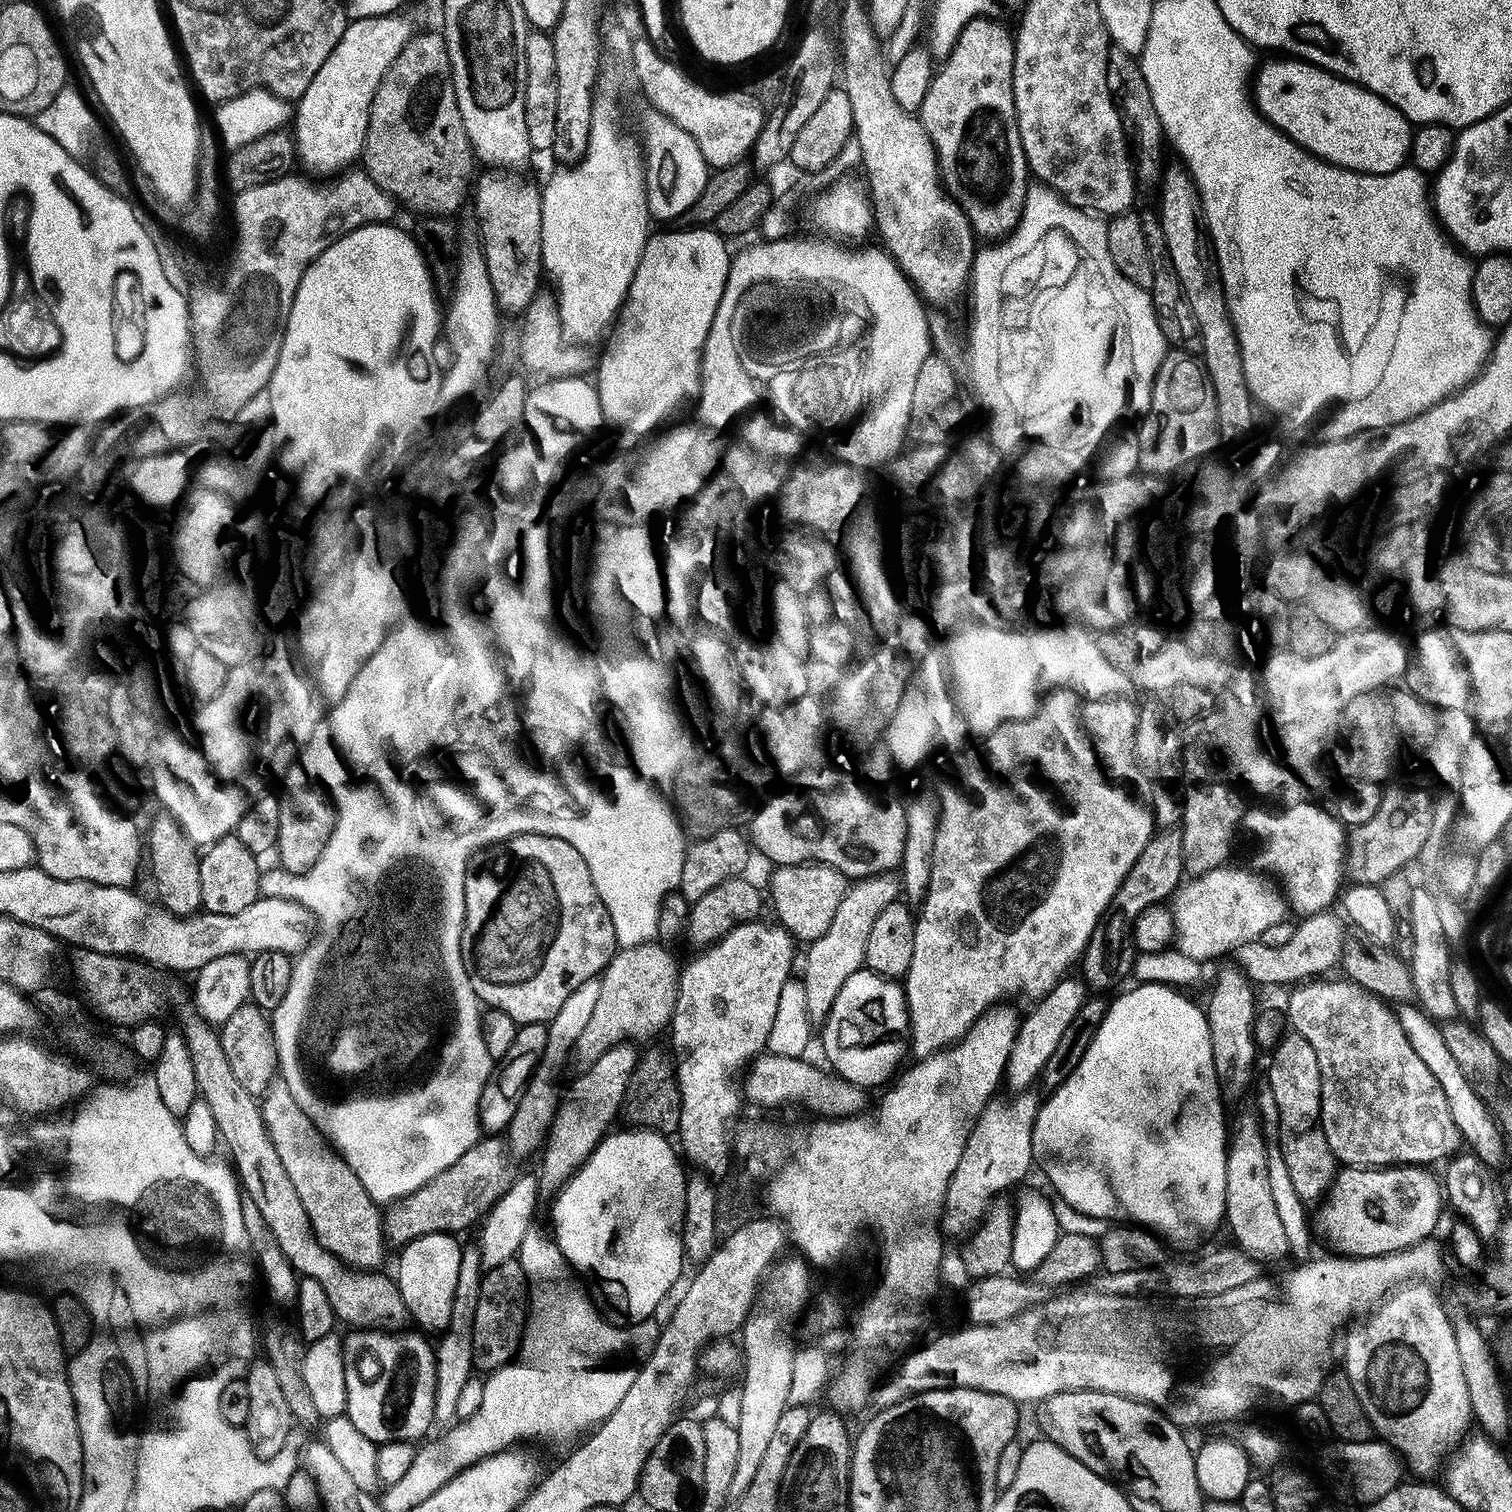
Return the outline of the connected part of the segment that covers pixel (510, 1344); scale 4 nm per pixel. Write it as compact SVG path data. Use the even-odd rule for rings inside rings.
M513 1258L487 1269L481 1278L478 1306L474 1312L472 1367L477 1373L491 1374L516 1359L528 1315L528 1279L519 1259Z

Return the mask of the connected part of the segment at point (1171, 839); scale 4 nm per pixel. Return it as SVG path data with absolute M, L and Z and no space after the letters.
M1179 827L1163 829L1155 833L1136 858L1130 872L1127 874L1123 884L1119 886L1110 902L1109 909L1102 915L1099 927L1122 928L1126 920L1121 912L1132 912L1138 914L1145 908L1151 908L1162 899L1169 899L1179 887L1184 875L1184 836Z

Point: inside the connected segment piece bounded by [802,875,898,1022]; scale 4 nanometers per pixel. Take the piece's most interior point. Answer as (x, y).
(839, 951)

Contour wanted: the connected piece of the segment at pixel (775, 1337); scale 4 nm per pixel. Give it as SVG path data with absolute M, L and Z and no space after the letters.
M781 1259L767 1273L756 1302L748 1313L742 1329L742 1369L744 1384L739 1385L742 1408L739 1411L738 1424L738 1462L734 1469L734 1480L730 1482L729 1497L740 1497L754 1479L758 1466L766 1455L769 1439L774 1438L774 1429L778 1427L778 1418L782 1418L785 1408L789 1407L791 1366L794 1346L787 1340L787 1328L797 1323L798 1317L805 1311L808 1300L809 1265L803 1259Z

